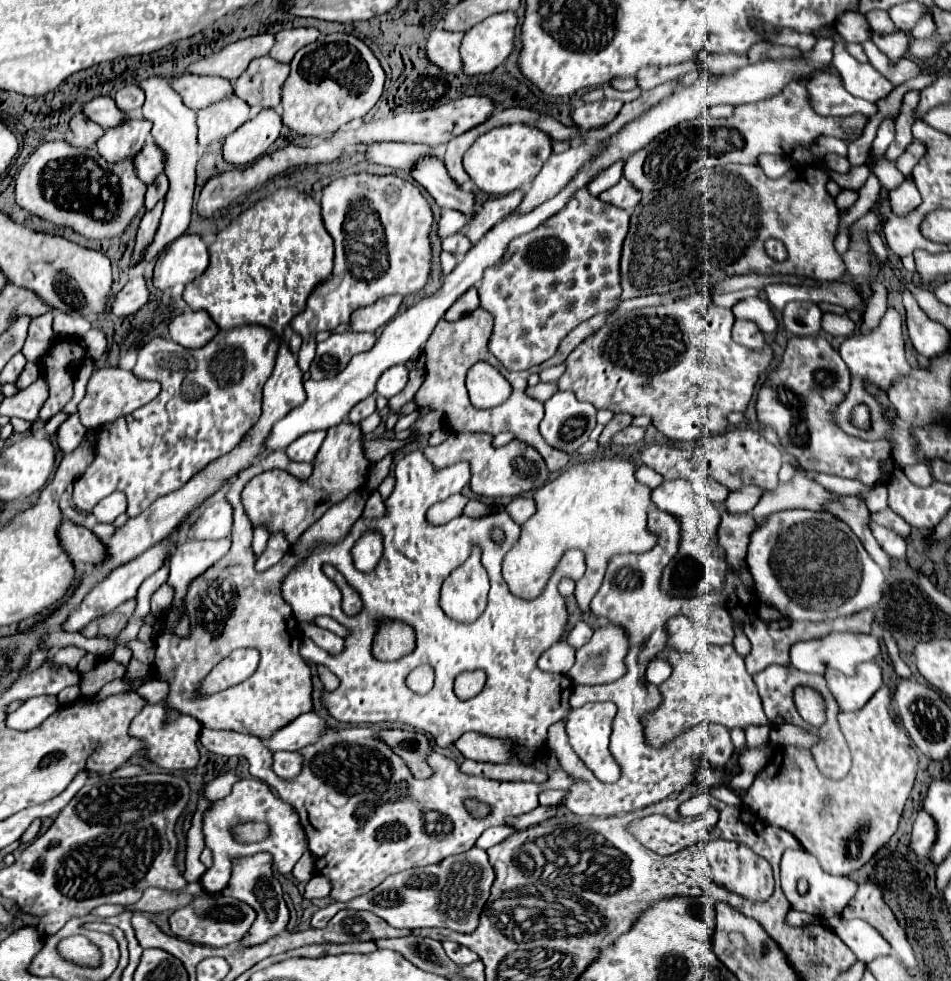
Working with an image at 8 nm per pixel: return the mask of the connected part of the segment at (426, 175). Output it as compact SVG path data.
M435 155L421 157L415 161L413 169L409 169L409 175L413 177L415 183L419 183L423 189L429 191L429 195L439 203L439 207L457 209L465 215L473 213L473 209L475 209L473 193L459 189L451 181L451 177L445 171L443 159L435 157Z

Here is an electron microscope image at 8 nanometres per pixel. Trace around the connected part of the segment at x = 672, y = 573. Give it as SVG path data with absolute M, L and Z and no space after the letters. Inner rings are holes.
M683 479L663 481L657 489L651 491L651 499L661 511L671 513L681 527L679 553L661 573L661 583L659 583L661 591L665 591L669 597L693 597L693 595L719 591L725 585L725 577L727 577L725 551L717 539L717 527L721 521L719 509L709 499L697 497L689 481Z

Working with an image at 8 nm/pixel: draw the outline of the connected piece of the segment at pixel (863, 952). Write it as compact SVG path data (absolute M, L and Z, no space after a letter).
M831 917L827 921L827 927L835 931L841 941L857 955L859 961L871 963L875 957L889 955L891 947L889 943L865 921L861 919L843 919L843 917Z

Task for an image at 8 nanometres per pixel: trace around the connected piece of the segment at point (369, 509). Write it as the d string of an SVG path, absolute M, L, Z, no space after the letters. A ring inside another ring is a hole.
M371 491L369 499L365 503L365 509L363 509L363 517L381 517L383 511L385 511L385 505L383 505L379 491Z

